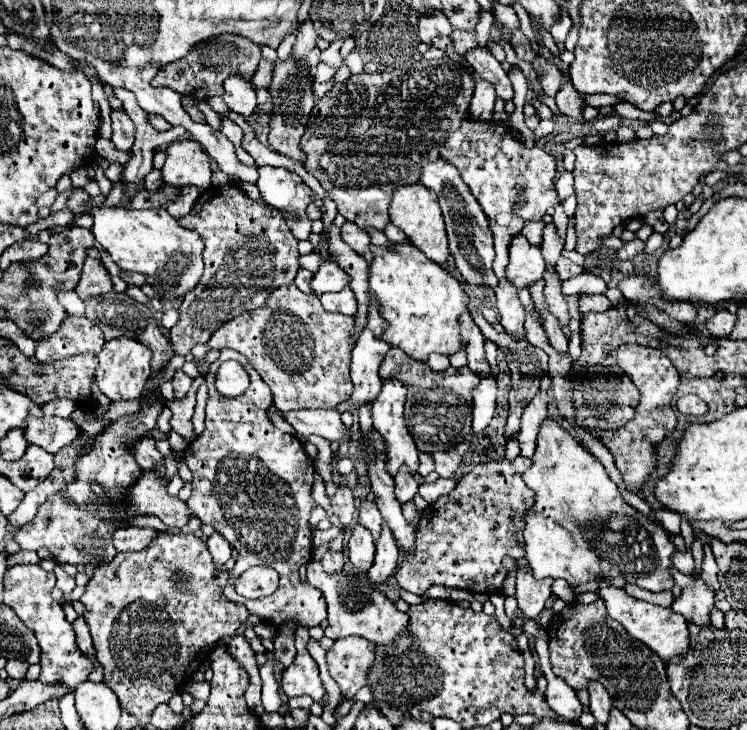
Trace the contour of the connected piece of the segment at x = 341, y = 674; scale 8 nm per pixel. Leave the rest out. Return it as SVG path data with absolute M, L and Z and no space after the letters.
M351 636L337 640L327 652L327 664L333 680L341 686L345 698L353 698L367 682L367 668L373 660L373 644Z

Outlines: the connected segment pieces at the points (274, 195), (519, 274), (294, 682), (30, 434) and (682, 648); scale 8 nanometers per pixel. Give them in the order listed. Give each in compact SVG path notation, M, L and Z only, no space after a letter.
M261 166L257 188L261 198L283 214L283 220L293 236L297 240L307 240L313 224L305 212L311 202L311 190L303 184L303 180L285 168Z
M517 236L511 242L507 278L517 288L529 288L545 276L545 260L541 248L531 246L525 236Z
M299 628L295 632L295 648L297 656L293 664L283 672L281 688L283 692L293 698L293 696L311 696L317 704L323 704L323 686L319 680L319 668L317 662L311 658L307 652L307 642L309 642L309 632L307 628Z
M43 416L43 418L29 418L25 436L29 444L35 444L49 454L57 454L63 446L71 444L77 436L81 434L79 426L71 418L53 418L53 416Z
M607 580L599 582L597 594L605 602L605 608L611 614L611 618L615 618L633 638L647 644L663 660L671 660L675 656L685 656L685 652L689 648L689 630L687 630L687 620L683 616L671 612L671 608L661 608L655 604L631 598L623 588L617 588L617 586L609 584Z

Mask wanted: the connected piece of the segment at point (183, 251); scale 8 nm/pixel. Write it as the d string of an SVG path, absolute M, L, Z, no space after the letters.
M95 208L93 236L109 252L121 270L131 270L147 276L147 284L161 290L163 300L183 298L189 288L195 288L203 276L203 240L193 230L181 228L179 222L163 208L125 210L125 208Z

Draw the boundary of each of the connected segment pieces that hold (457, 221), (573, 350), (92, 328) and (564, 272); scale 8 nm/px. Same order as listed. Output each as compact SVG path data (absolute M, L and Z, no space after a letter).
M437 160L437 162L429 162L423 166L421 172L421 184L425 184L427 188L435 190L443 218L445 218L445 226L447 226L447 238L449 238L449 250L455 258L457 270L461 272L461 276L475 286L491 286L497 282L495 274L491 272L491 264L495 260L495 250L493 250L493 236L491 230L487 228L487 218L483 216L483 210L479 208L477 200L471 196L467 184L463 182L459 170L449 164L447 160Z
M569 320L569 328L571 328L571 338L569 338L569 356L573 360L573 364L579 360L581 356L581 334L579 334L579 320Z
M69 316L63 320L63 328L51 336L51 340L45 340L43 344L37 344L35 358L41 362L55 362L61 358L69 358L83 352L101 352L105 344L101 328L87 320L85 316Z
M559 258L559 262L557 262L557 274L559 274L561 282L565 282L565 280L569 280L573 276L579 276L581 272L583 272L583 268L577 266L575 262L571 262L567 258Z

